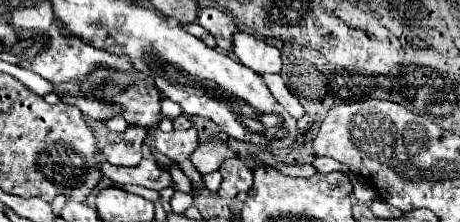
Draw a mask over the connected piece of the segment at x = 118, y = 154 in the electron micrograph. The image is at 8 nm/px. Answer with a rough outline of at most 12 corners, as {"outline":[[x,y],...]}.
{"outline":[[128,128],[122,142],[102,148],[110,164],[134,166],[142,160],[144,132]]}

